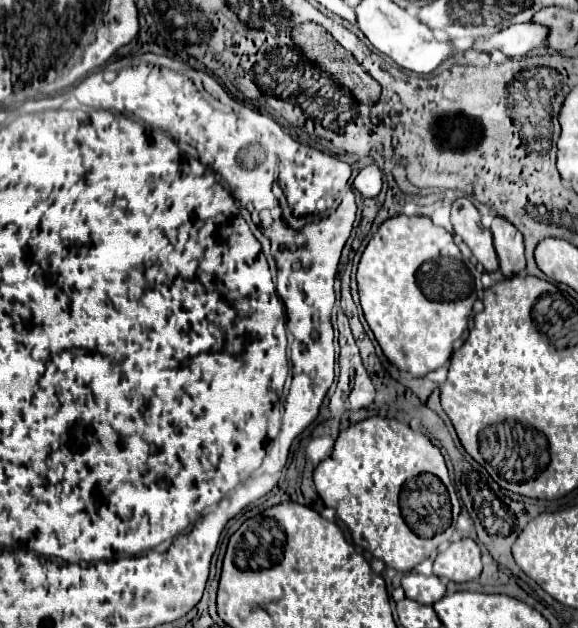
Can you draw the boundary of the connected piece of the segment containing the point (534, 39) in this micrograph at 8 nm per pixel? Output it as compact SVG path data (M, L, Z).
M533 21L513 25L491 37L491 41L487 43L487 53L491 55L495 51L501 51L509 59L523 57L531 49L541 47L545 43L545 35L549 35L549 31L545 31L545 27L541 27L539 23L533 23Z

